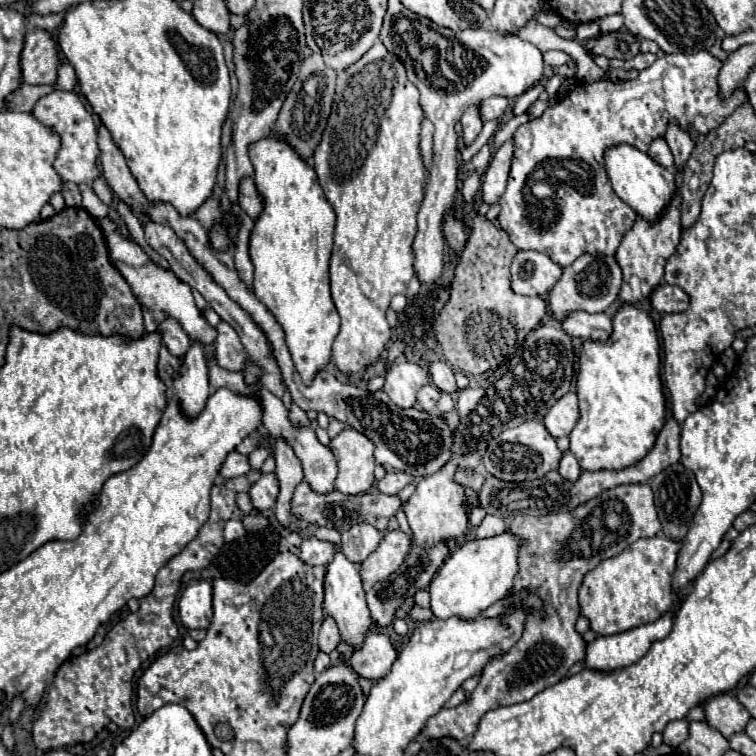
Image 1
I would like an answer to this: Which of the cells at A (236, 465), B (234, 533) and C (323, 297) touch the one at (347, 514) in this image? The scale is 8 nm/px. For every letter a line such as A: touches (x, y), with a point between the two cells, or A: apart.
A: apart
B: apart
C: apart

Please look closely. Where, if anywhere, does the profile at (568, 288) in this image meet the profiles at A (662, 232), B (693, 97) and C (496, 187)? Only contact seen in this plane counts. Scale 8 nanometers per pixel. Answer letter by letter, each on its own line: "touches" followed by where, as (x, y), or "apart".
A: touches (622, 276)
B: touches (588, 253)
C: apart

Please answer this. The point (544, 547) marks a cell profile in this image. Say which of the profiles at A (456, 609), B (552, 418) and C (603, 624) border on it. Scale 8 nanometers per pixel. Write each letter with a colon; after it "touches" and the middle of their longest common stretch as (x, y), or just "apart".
A: touches (518, 555)
B: apart
C: touches (606, 559)

